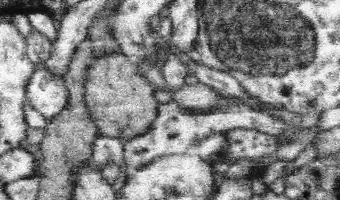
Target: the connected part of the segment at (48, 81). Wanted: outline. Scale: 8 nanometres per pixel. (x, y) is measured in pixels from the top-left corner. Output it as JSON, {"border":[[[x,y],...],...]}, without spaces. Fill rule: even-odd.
{"border":[[[37,66],[27,85],[27,100],[48,122],[54,121],[68,105],[69,91],[64,78]]]}

